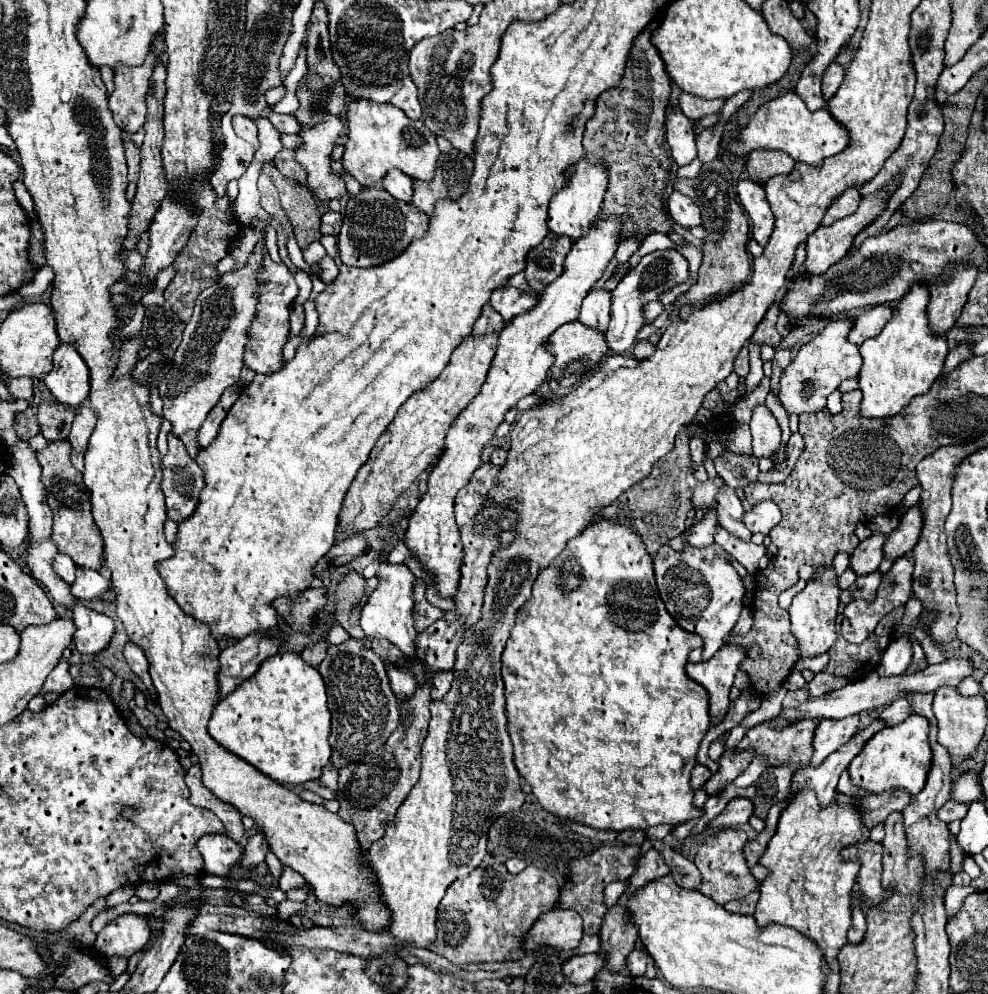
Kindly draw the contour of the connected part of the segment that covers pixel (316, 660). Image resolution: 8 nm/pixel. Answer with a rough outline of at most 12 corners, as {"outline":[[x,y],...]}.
{"outline":[[325,642],[309,644],[301,652],[309,666],[317,668],[327,654]]}

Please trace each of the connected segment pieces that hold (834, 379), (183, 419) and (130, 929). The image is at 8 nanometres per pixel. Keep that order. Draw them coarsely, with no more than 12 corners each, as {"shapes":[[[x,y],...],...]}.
{"shapes":[[[829,320],[783,370],[789,414],[823,410],[859,374],[851,320]],[[263,240],[197,296],[169,378],[173,436],[239,380]],[[121,914],[97,934],[105,956],[131,956],[149,938],[149,916]]]}

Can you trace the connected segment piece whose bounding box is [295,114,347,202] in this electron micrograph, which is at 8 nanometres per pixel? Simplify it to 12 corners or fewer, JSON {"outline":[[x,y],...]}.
{"outline":[[339,116],[301,130],[295,160],[307,168],[317,202],[341,198],[345,182],[333,176],[331,150],[343,134]]}

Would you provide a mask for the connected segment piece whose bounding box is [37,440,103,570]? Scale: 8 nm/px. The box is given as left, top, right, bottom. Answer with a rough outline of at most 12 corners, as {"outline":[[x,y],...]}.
{"outline":[[67,440],[37,460],[53,542],[77,566],[101,570],[103,542]]}

